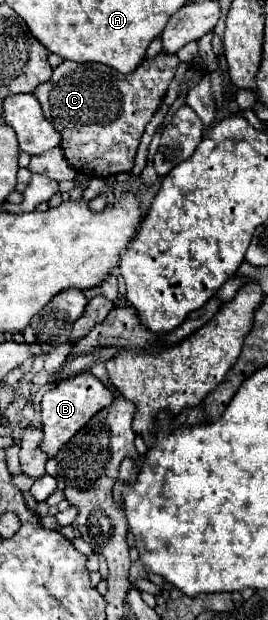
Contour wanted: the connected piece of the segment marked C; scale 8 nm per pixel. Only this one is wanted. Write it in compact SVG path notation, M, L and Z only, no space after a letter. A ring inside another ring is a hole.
M160 52L156 58L144 60L134 72L120 74L104 64L64 60L54 68L52 78L36 88L34 96L48 122L62 136L60 148L78 174L88 178L108 178L128 172L134 166L144 128L162 104L178 62L176 54ZM168 62L174 62L174 68L168 66Z

